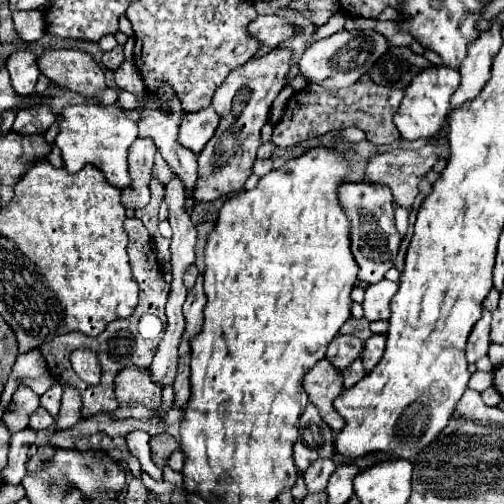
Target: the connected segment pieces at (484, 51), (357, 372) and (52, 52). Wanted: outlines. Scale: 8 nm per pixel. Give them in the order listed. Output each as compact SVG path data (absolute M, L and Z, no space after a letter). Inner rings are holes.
M495 18L489 22L487 30L479 32L479 38L475 38L467 46L467 58L461 64L461 84L457 92L451 98L451 110L459 108L463 102L473 100L485 82L489 80L491 72L491 60L499 52L503 36L501 36L503 24Z
M355 358L355 364L347 366L347 370L343 370L343 378L345 378L345 388L351 388L353 384L357 384L361 378L365 376L365 370L361 366L361 358Z
M47 48L37 64L51 82L89 98L95 98L97 92L107 86L103 70L93 56L83 50Z

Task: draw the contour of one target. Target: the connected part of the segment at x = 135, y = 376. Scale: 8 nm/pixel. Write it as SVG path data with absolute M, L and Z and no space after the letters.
M127 366L115 378L115 394L121 406L145 404L149 408L159 408L161 404L161 386L153 382L149 368Z

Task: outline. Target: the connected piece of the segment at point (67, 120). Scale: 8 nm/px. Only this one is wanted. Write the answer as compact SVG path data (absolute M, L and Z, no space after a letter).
M79 104L61 110L61 124L55 144L61 148L63 164L73 174L79 172L85 164L97 166L107 182L119 190L131 186L131 174L127 166L127 148L137 138L137 124L121 114L117 106L95 106L95 104Z

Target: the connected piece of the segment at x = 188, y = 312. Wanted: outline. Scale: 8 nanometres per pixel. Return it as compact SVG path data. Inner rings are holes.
M197 278L195 288L189 292L189 296L183 304L183 314L185 314L185 322L187 322L185 332L183 332L183 340L191 342L201 332L205 302L207 302L207 298L203 292L203 278Z

